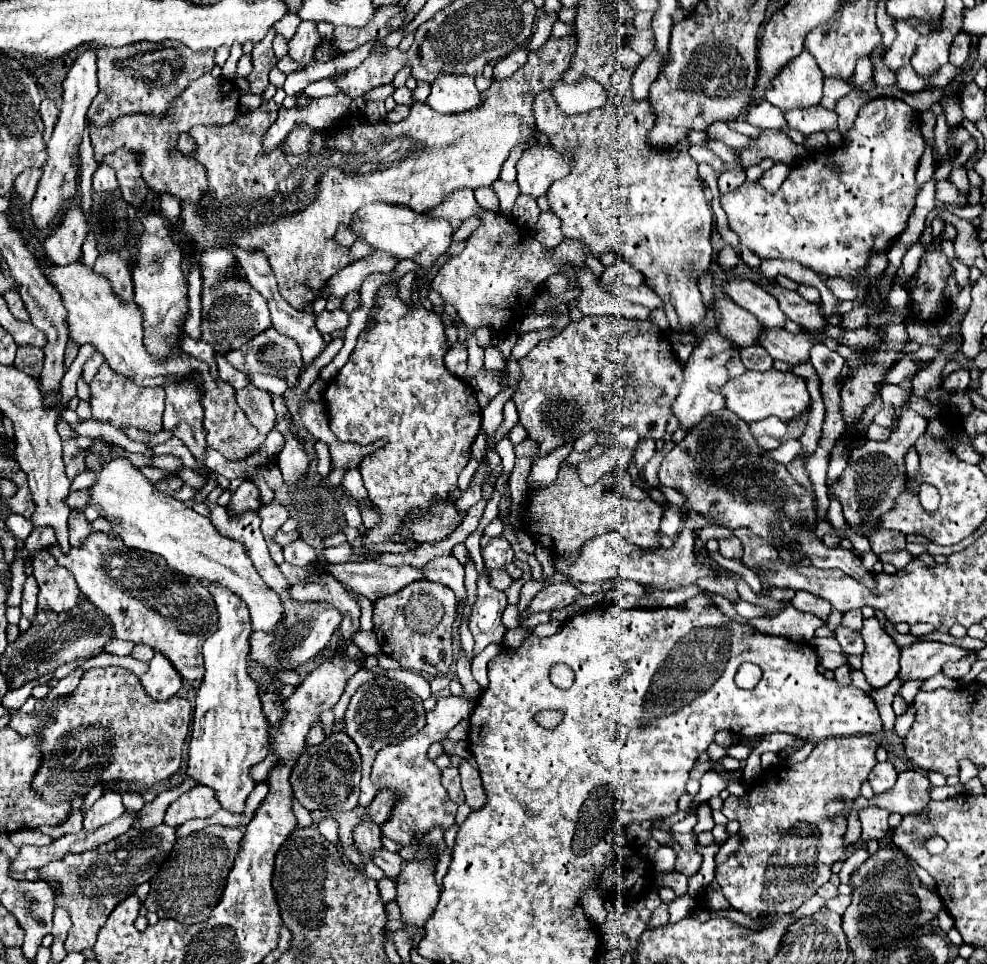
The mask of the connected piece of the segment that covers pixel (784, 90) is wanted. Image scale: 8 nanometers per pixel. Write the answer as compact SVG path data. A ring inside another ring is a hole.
M804 49L778 71L764 99L782 111L818 105L822 99L822 79L824 73L816 67L816 59Z

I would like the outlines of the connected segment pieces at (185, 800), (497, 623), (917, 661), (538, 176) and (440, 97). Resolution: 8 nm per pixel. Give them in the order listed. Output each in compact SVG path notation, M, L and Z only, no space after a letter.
M196 785L168 807L164 815L164 823L172 823L176 827L190 819L212 817L214 813L216 813L216 805L212 799L212 791L208 791L208 787Z
M488 569L478 575L476 603L470 613L470 631L474 635L474 655L484 651L490 643L502 643L506 627L502 623L502 613L508 605L506 595L490 585Z
M912 643L902 649L902 669L900 677L910 679L928 679L940 671L940 667L948 661L958 661L970 655L970 649L946 643Z
M550 143L528 147L516 167L518 169L516 183L520 187L520 193L530 195L534 199L546 195L548 187L554 181L564 179L572 171L572 161L574 159L570 153L566 153L564 159L564 155Z
M444 75L444 77L440 77L440 83L432 85L428 105L438 113L472 111L472 109L482 105L482 95L480 95L480 91L476 91L476 85L474 85L472 77L468 77L468 75Z

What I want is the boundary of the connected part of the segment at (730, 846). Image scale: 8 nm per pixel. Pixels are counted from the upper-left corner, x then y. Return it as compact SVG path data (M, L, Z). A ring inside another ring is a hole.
M738 835L730 837L730 839L720 847L720 853L716 855L716 863L722 863L732 851L736 851L736 849L738 849L738 843L740 843L740 837L738 837Z

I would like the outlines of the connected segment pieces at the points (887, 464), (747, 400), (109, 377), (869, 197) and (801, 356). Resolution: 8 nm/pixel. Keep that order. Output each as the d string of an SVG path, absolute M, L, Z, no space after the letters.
M904 411L900 417L900 427L890 435L888 441L864 441L862 447L852 451L848 459L848 467L842 477L832 485L834 495L842 503L844 517L850 527L868 527L868 539L872 551L876 555L894 553L906 549L906 535L898 535L896 531L876 531L876 523L880 515L888 513L894 507L896 495L906 487L906 467L904 467L904 453L908 447L916 443L920 435L924 435L928 421L918 415L916 411Z
M768 369L762 373L746 371L738 377L728 379L718 391L726 401L726 409L736 413L746 423L762 421L766 417L778 417L780 421L786 423L810 407L810 395L806 389L806 381L798 375L794 375L792 371L788 371L788 373L776 371L776 369Z
M106 363L98 369L96 377L90 381L92 399L92 419L98 423L108 423L116 429L136 427L140 431L158 433L162 429L162 411L164 411L164 389L162 387L136 387L130 379L116 375Z
M874 97L860 107L856 121L842 137L842 145L832 149L826 159L812 155L796 163L776 193L768 193L760 183L746 181L736 191L720 195L720 205L740 243L750 247L760 259L792 259L820 277L854 279L858 285L864 285L864 269L870 257L876 251L888 251L908 227L908 217L920 193L916 171L924 149L918 113L902 99Z
M772 327L760 333L758 343L772 355L772 359L780 359L790 365L798 365L810 359L810 349L818 341L804 333L788 333L784 329Z

